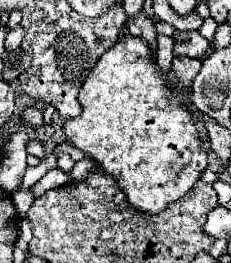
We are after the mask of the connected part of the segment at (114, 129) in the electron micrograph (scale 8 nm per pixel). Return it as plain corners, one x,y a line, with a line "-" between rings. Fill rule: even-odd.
125,34
99,58
95,68
85,78
79,90
79,104
83,108
83,114
69,118
63,124
67,140
85,152
85,158
97,162
99,172
113,176
117,186
121,186
125,198
139,212
151,216
163,212
171,202
185,196
207,168
207,152
201,148
201,138
191,112
183,108
171,94
177,92
171,90
169,76
157,68
149,46
141,38

